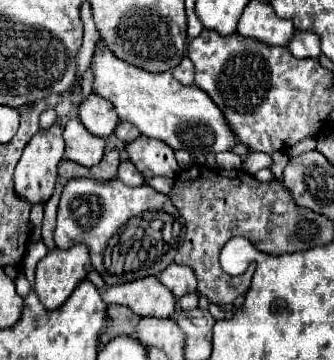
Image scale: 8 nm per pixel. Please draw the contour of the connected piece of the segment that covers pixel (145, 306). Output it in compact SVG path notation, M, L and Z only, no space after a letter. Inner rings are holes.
M145 277L133 283L109 287L103 301L107 305L127 305L141 317L171 317L177 303L175 295L157 277Z

